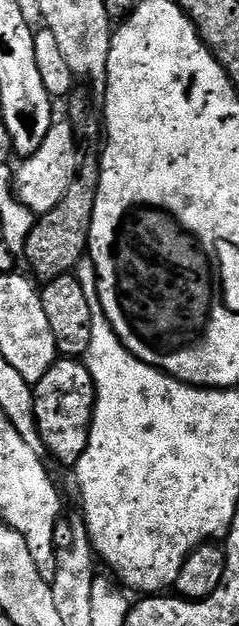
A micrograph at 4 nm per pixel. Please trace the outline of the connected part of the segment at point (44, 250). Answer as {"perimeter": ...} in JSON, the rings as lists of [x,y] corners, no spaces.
{"perimeter":[[[96,152],[84,154],[73,186],[59,199],[59,207],[40,214],[33,222],[31,235],[27,235],[23,260],[33,268],[32,276],[41,277],[42,282],[55,279],[64,273],[73,273],[81,257],[86,256],[89,247],[91,219],[95,215],[95,199],[101,182],[101,162]]]}

